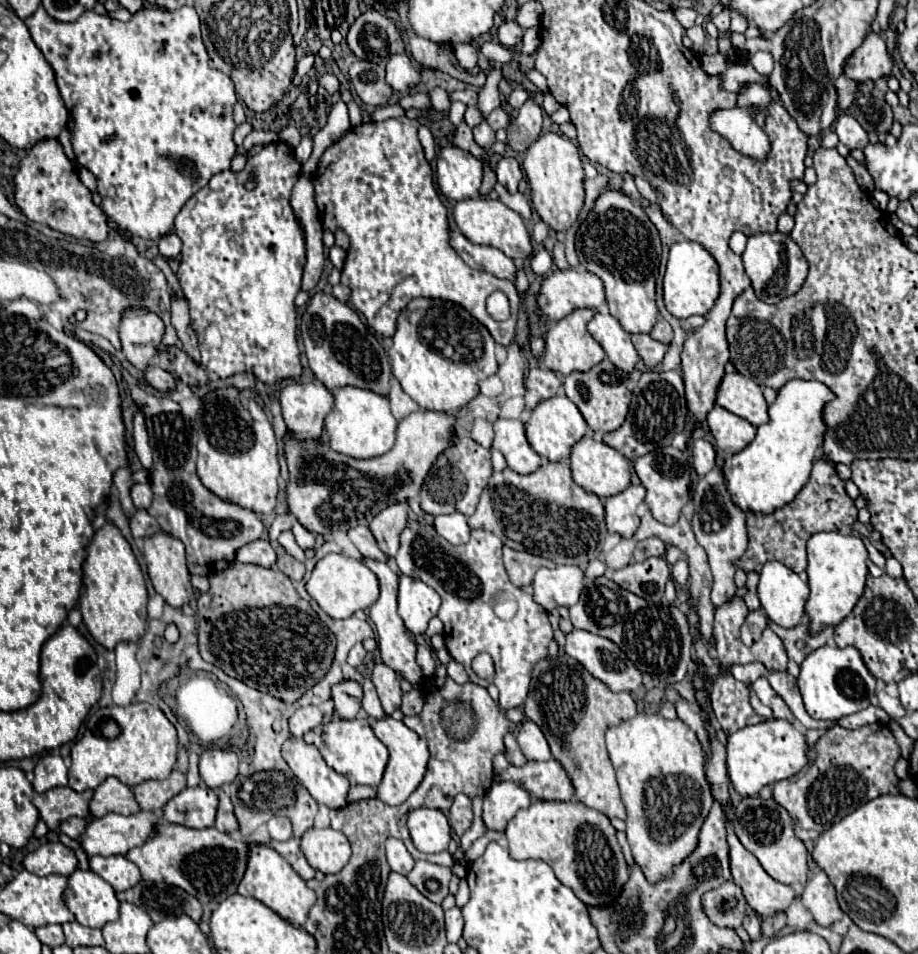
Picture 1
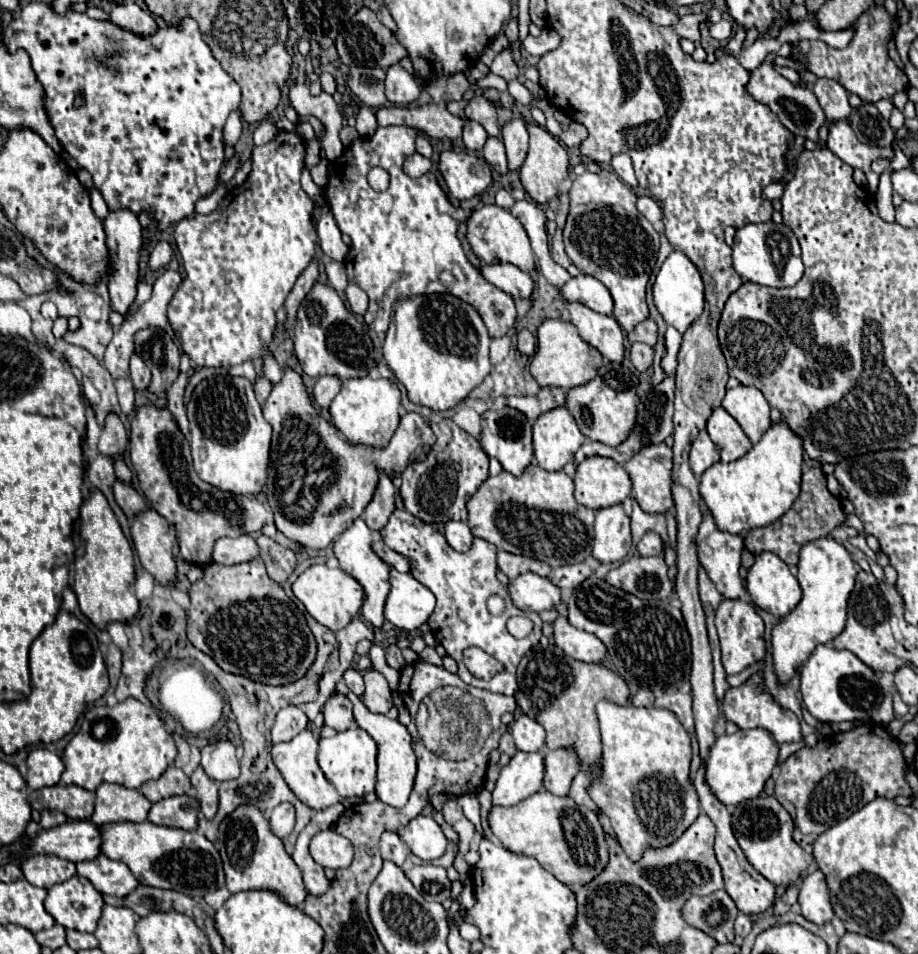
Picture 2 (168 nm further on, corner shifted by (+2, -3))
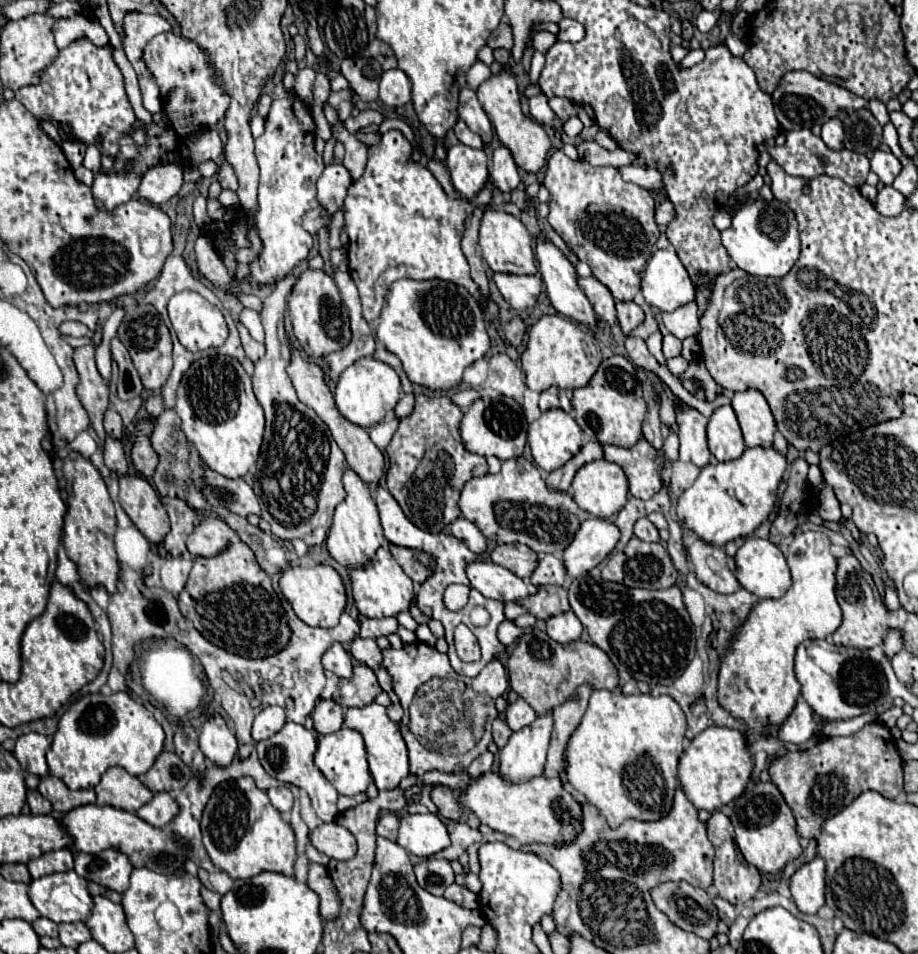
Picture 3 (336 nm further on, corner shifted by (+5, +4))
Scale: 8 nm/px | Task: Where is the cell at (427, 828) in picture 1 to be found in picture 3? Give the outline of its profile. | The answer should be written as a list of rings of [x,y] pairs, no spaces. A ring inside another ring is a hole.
[[[403,815],[397,843],[417,857],[431,857],[449,847],[449,833],[437,815]]]

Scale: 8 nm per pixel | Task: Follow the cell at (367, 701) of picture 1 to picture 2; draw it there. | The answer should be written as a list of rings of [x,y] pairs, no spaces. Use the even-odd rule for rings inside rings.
[[[348,668],[346,672],[344,672],[344,682],[346,682],[346,686],[360,698],[362,694],[364,694],[364,680],[362,680],[362,674],[358,672],[358,670],[354,670],[354,668]]]

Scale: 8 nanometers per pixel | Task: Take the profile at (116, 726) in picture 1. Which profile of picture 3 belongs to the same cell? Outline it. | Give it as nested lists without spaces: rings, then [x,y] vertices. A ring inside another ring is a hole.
[[[101,693],[85,695],[79,701],[75,701],[59,721],[59,729],[53,735],[51,751],[47,755],[49,775],[61,779],[69,789],[93,789],[99,783],[99,777],[111,767],[123,767],[127,773],[135,777],[145,775],[153,767],[163,747],[165,747],[163,727],[155,721],[153,713],[139,705],[135,699],[131,699],[129,693],[113,693],[109,697]]]

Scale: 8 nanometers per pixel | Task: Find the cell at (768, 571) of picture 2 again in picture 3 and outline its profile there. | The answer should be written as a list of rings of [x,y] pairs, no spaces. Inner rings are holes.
[[[749,537],[739,547],[739,551],[735,555],[735,561],[737,561],[737,571],[735,571],[737,581],[741,583],[741,587],[745,587],[749,593],[757,595],[759,599],[779,599],[791,587],[789,565],[787,565],[783,553],[779,551],[779,547],[775,547],[769,539]]]

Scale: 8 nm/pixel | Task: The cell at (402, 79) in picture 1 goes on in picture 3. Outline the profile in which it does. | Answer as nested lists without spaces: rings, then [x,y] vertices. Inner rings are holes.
[[[389,69],[381,75],[379,99],[389,107],[403,107],[411,101],[411,83],[401,69]]]

